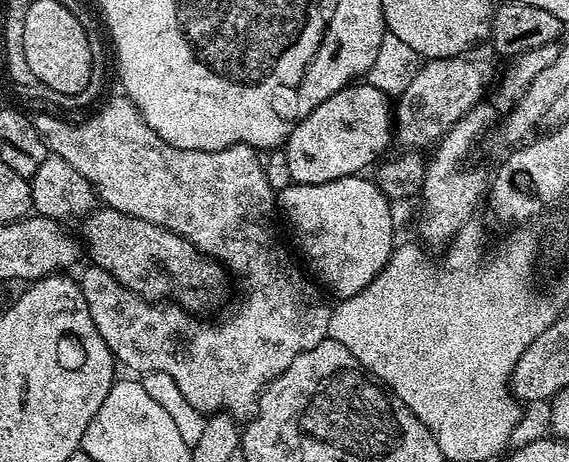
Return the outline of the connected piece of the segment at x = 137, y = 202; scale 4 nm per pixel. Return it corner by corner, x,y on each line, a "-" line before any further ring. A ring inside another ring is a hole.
118,95
84,124
70,124
55,116
37,115
33,123
48,149
65,158
69,166
87,179
106,207
168,228
185,237
207,257
227,266
232,264
243,279
243,304
237,305
224,320
214,324
211,320
198,320
198,315
177,303
145,300
121,286
121,282
103,268
87,266
83,276
78,277
81,294
85,294
85,306
89,306
89,314
93,314
93,326
97,326
101,338
105,338
109,350
122,367
124,364
132,368
135,374
169,374
169,378
177,382
181,394
185,394
189,404
199,412
225,412
236,418
246,417
256,407
263,389
282,372
289,370
289,362
293,362
293,358
328,339
332,305
327,304
326,298
319,293
320,285
295,265
294,258
287,253
275,229
277,194
269,186
269,178
265,178
264,161
256,149
248,144
234,144
212,152
178,148
165,142
165,138
151,129
132,100
126,95

